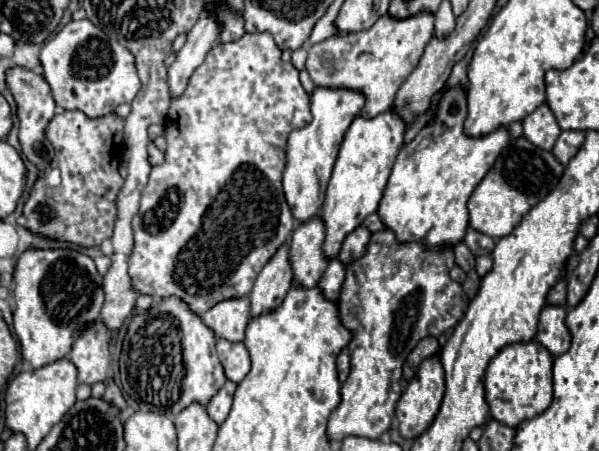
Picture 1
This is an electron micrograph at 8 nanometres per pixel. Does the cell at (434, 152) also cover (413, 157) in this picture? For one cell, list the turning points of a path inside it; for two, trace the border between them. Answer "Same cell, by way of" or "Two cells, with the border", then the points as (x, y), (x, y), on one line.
Same cell, by way of (424, 155)

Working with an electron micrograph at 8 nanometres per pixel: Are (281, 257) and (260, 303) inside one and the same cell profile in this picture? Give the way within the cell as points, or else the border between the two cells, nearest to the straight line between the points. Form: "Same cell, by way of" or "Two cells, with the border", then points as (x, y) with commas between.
Same cell, by way of (256, 295)

